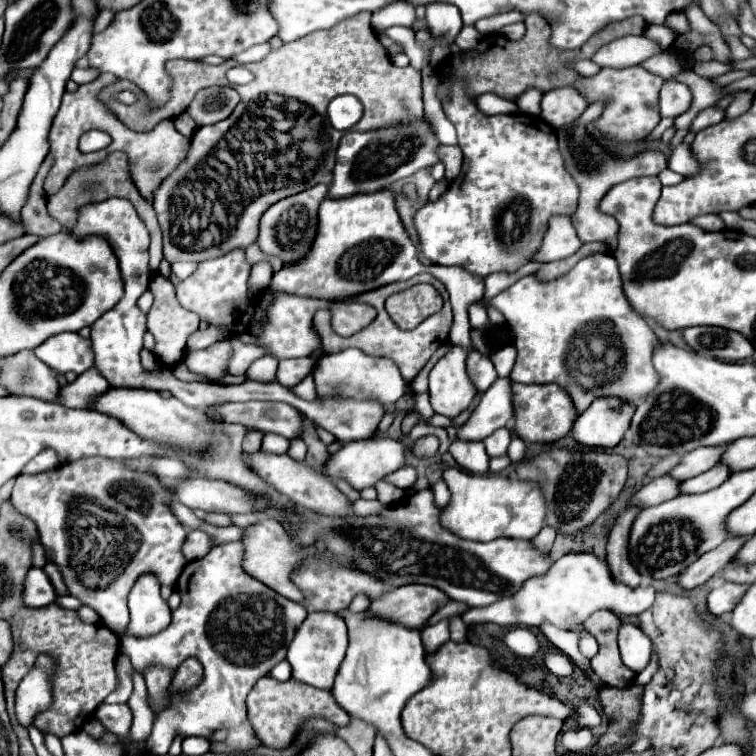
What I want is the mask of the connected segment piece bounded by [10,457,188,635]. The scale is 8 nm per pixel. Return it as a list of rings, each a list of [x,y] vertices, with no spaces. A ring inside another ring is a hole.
[[[90,457],[76,463],[64,463],[46,473],[16,477],[10,501],[20,515],[34,521],[38,529],[38,541],[46,551],[46,559],[58,563],[68,593],[78,597],[82,605],[92,607],[110,631],[122,635],[130,619],[126,601],[136,579],[144,573],[152,573],[160,585],[174,587],[184,563],[188,563],[182,555],[182,545],[188,531],[170,513],[170,509],[164,507],[168,497],[170,491],[160,483],[160,479],[148,473],[130,471],[116,459]],[[124,499],[136,501],[136,507],[128,507]]]

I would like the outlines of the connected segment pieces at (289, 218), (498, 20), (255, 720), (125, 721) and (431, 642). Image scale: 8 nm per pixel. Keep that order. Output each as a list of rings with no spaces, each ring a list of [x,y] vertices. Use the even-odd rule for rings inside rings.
[[[314,185],[298,195],[292,195],[288,199],[282,199],[274,203],[260,219],[260,235],[258,235],[258,245],[264,253],[268,255],[278,255],[284,263],[292,263],[296,259],[302,259],[316,235],[316,213],[320,201],[326,197],[328,185]]]
[[[508,11],[508,13],[488,17],[488,19],[480,19],[476,23],[476,29],[484,35],[490,35],[490,33],[498,33],[504,25],[510,25],[510,23],[516,23],[516,21],[524,21],[524,15],[520,11]]]
[[[270,675],[260,679],[254,685],[254,689],[248,693],[246,707],[248,707],[248,719],[250,719],[252,727],[256,729],[260,741],[272,749],[290,747],[292,741],[296,739],[304,719],[320,717],[320,719],[328,719],[328,721],[336,723],[338,727],[346,727],[350,723],[350,717],[334,703],[329,690],[314,689],[314,687],[294,681],[294,679],[280,683],[280,681],[272,679]],[[286,687],[294,687],[294,689],[286,689]]]
[[[100,703],[94,717],[114,735],[122,737],[122,745],[128,745],[128,731],[132,725],[132,711],[128,705],[108,705]]]
[[[448,619],[422,629],[422,643],[424,643],[428,653],[434,653],[448,639],[450,639],[450,635],[448,635]]]

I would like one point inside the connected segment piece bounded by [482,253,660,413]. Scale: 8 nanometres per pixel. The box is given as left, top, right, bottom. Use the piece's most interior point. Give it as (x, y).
(579, 331)

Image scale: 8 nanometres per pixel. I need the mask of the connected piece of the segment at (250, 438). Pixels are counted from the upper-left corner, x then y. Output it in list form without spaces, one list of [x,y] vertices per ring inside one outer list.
[[[250,431],[250,433],[244,437],[244,443],[242,443],[242,451],[244,451],[246,455],[250,455],[250,453],[256,453],[256,451],[260,449],[262,437],[264,437],[264,433],[260,433],[260,431]]]

